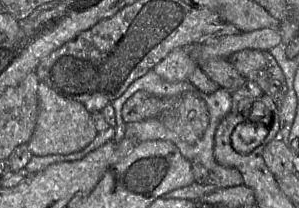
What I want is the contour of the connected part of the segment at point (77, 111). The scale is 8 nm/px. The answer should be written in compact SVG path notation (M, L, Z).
M43 82L38 87L38 118L34 133L27 143L34 156L68 155L83 150L97 136L92 114L78 101L64 98Z

